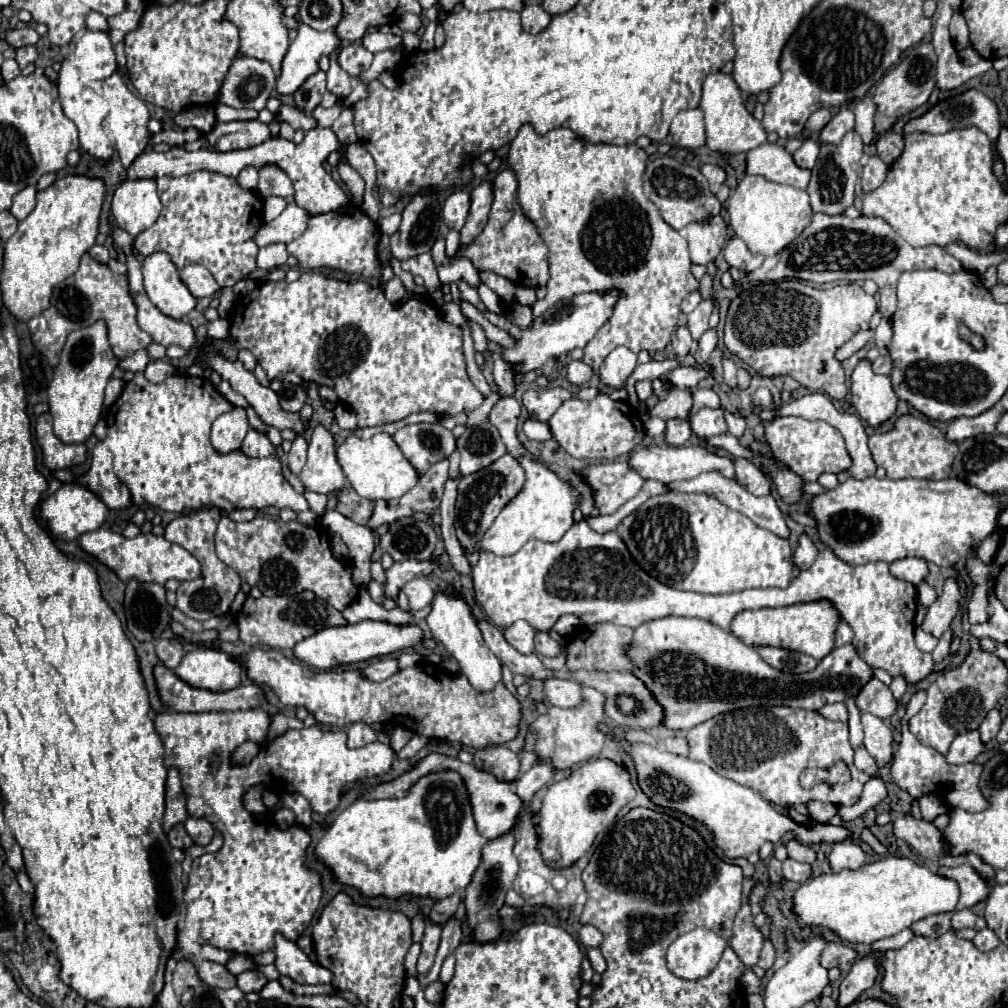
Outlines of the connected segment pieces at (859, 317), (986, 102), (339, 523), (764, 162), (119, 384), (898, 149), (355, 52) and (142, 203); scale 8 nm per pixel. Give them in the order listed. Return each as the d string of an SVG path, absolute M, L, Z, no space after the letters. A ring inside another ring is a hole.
M783 280L769 284L755 284L745 288L729 306L725 320L725 346L727 350L749 364L759 376L791 376L811 392L827 392L831 398L843 400L847 385L841 362L835 360L835 350L853 338L859 330L869 328L871 316L877 312L877 302L859 284L839 284L829 290L811 288L799 280Z
M967 90L955 98L949 98L945 102L939 102L937 106L933 106L927 114L923 114L921 118L917 120L911 120L907 126L905 126L905 134L911 134L911 132L929 132L929 134L945 134L949 130L955 130L955 128L967 128L967 126L977 126L981 128L989 140L993 140L993 144L997 142L997 136L999 136L999 114L997 114L997 106L991 98L987 98L985 94L977 92L977 90Z
M329 510L321 526L327 528L327 532L335 532L341 536L341 540L349 548L349 562L353 566L353 582L357 586L367 586L371 580L369 566L371 566L371 556L373 556L373 532L367 526L359 526L351 522L349 518L341 516L335 510Z
M761 144L761 148L753 148L747 152L747 174L759 174L771 182L777 182L777 184L789 184L789 186L795 186L795 188L801 188L805 190L807 184L809 184L809 170L803 170L803 168L797 168L797 164L793 164L793 158L791 154L779 146L779 144Z
M111 378L109 380L109 384L105 388L105 406L111 406L119 398L123 386L125 386L125 382L121 378Z
M917 44L913 46L911 50L907 50L907 54L901 58L901 62L897 66L893 66L887 76L881 80L881 84L875 88L875 94L873 94L873 102L877 106L877 114L875 114L875 136L877 136L877 156L885 162L885 164L893 164L901 152L903 152L903 138L893 138L895 134L891 132L893 124L917 110L919 106L923 106L933 88L935 88L935 66L937 66L937 56L933 52L933 44Z
M359 42L343 48L339 54L339 64L349 76L357 76L361 74L361 70L367 70L371 66L371 60L373 54L365 52L365 48L361 48Z
M125 180L113 194L113 216L117 226L137 236L161 214L155 180Z

